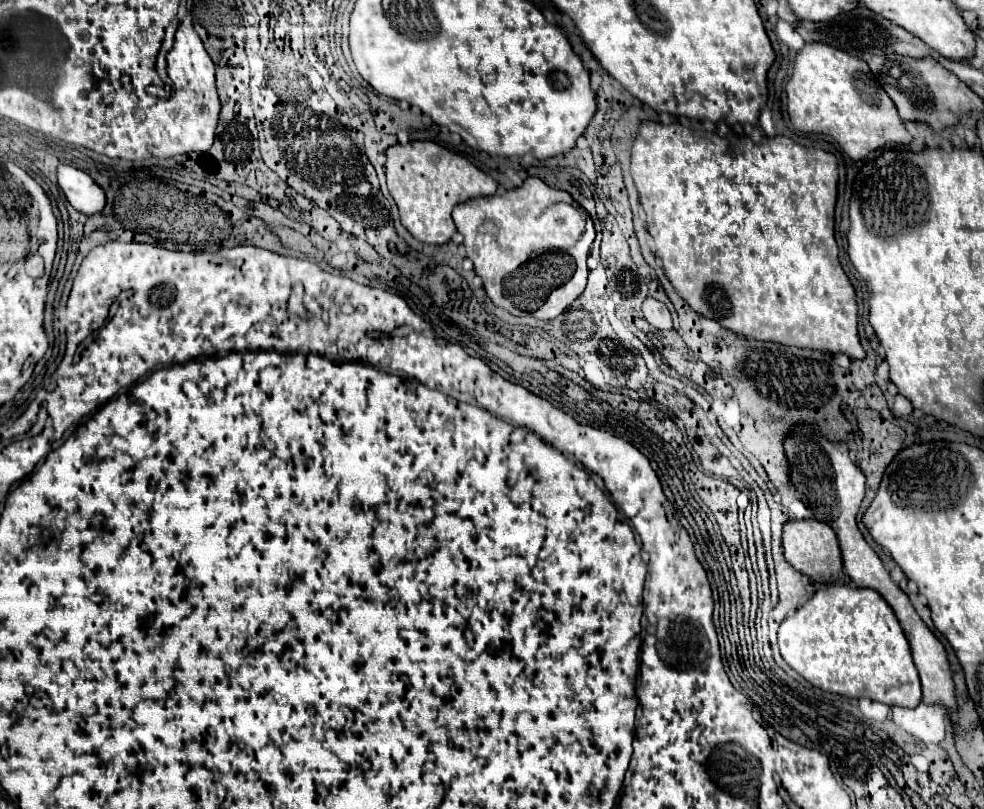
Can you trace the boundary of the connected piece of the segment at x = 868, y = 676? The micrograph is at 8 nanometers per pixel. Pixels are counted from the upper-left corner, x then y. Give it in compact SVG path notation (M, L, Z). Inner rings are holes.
M835 585L817 591L793 617L779 627L779 649L791 669L813 687L843 697L869 697L889 707L917 707L921 701L919 673L899 621L873 589Z

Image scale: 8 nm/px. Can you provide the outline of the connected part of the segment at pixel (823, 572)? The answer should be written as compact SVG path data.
M801 519L801 521L789 521L783 527L783 551L787 563L797 569L799 573L811 577L813 581L819 583L835 583L843 569L843 559L841 559L841 549L835 531L817 519Z

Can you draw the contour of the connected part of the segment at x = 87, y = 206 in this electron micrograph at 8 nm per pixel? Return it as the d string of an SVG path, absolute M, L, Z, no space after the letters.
M71 165L57 167L57 183L67 201L83 215L93 215L105 207L103 189L81 169Z

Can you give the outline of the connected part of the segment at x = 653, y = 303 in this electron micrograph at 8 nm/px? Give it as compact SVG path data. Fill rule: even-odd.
M647 297L643 301L643 315L647 323L653 325L655 329L671 329L671 313L661 301Z

